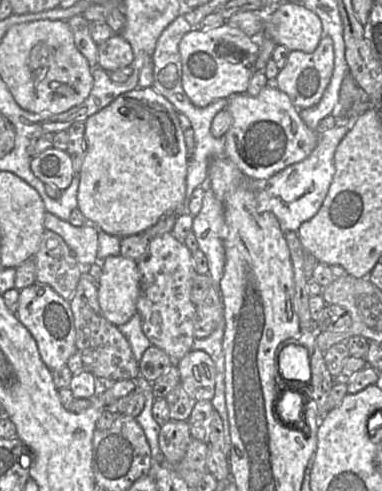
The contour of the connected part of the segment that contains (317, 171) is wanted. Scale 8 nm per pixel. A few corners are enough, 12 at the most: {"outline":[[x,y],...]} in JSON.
{"outline":[[350,131],[319,133],[304,160],[245,179],[258,212],[297,232],[321,208]]}

